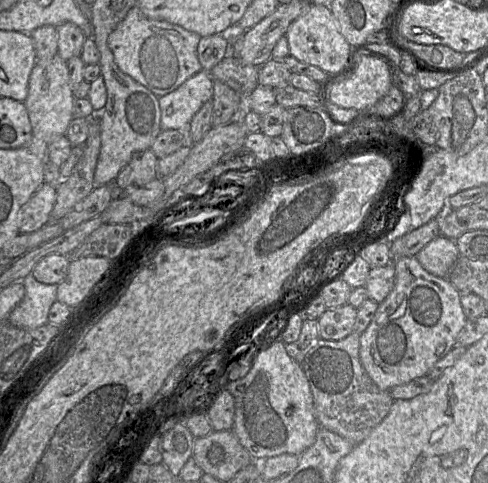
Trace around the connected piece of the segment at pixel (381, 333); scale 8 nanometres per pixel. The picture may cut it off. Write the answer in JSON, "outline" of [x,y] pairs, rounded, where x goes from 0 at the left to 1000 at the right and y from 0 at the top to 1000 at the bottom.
{"outline":[[[822,532],[803,540],[809,555],[809,588],[783,623],[752,681],[738,694],[738,743],[766,793],[793,810],[814,797],[873,776],[891,752],[934,714],[934,702],[953,675],[943,605],[916,576],[875,563],[852,532]]]}

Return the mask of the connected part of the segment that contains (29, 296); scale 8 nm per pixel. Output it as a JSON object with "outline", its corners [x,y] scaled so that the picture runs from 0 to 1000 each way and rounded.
{"outline":[[[66,567],[47,576],[47,619],[20,646],[16,665],[37,679],[74,681],[98,669],[107,629],[117,623],[117,592],[76,582]]]}

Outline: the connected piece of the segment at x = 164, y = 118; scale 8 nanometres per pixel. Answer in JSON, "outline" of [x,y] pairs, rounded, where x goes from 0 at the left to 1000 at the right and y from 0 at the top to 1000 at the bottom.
{"outline":[[[412,145],[361,186],[324,203],[330,269],[379,269],[398,238],[436,201],[439,166]]]}

